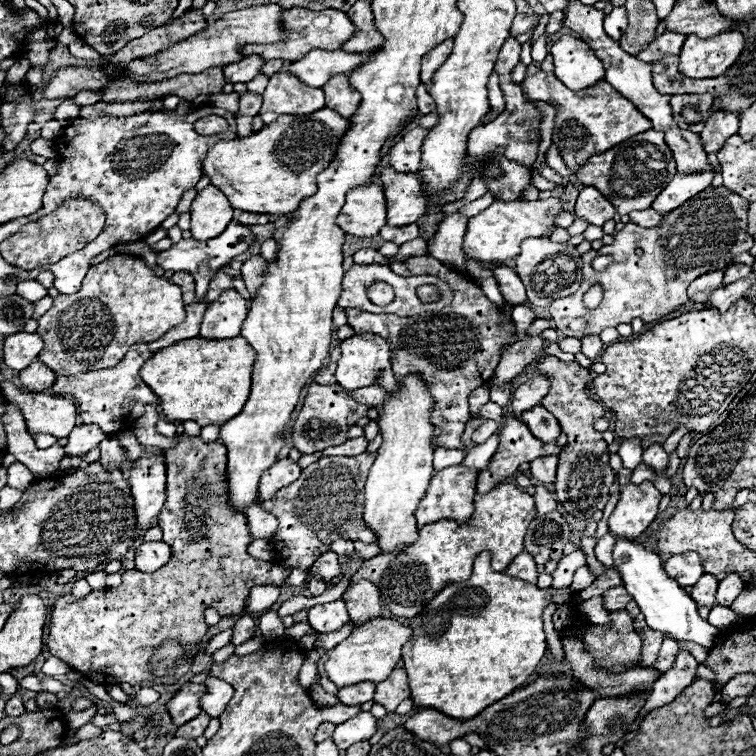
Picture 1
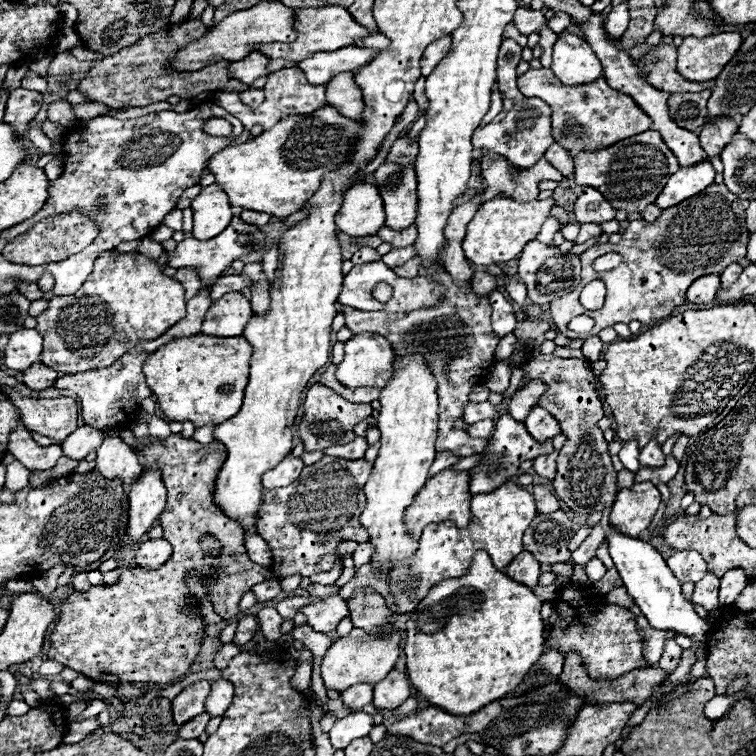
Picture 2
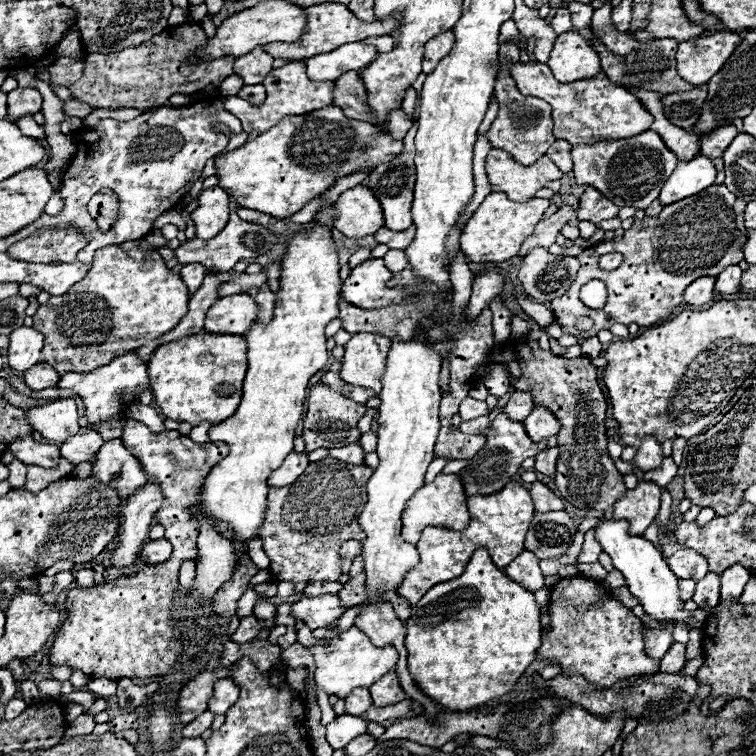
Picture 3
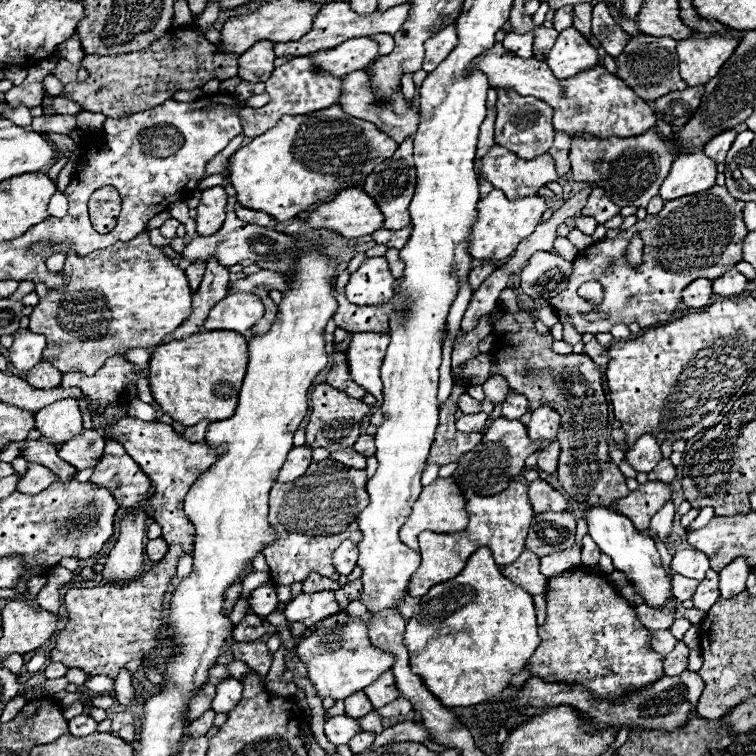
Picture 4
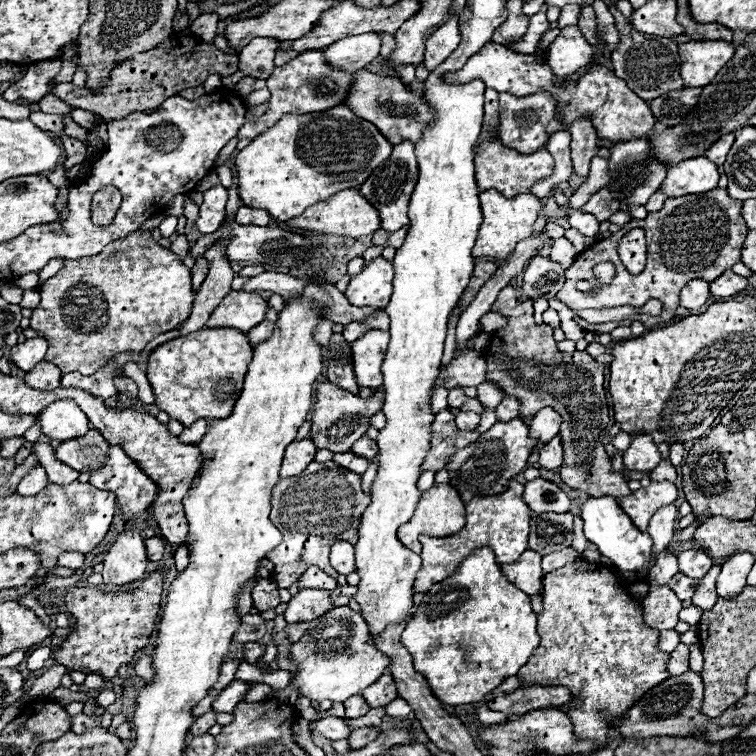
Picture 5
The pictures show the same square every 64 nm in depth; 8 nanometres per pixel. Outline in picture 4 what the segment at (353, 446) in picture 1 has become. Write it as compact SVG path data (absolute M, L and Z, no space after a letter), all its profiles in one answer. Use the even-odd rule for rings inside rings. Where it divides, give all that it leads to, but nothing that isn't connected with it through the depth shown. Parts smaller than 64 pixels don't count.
M346 448L346 450L340 450L340 452L332 452L332 460L340 462L340 464L348 464L350 468L358 468L358 470L366 468L366 458L360 456L352 448Z

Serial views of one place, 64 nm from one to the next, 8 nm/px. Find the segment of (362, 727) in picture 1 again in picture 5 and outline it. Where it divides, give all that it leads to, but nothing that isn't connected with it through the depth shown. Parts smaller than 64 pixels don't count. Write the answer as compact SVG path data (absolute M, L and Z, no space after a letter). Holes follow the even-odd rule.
M326 716L326 718L320 718L316 724L314 724L314 730L328 738L328 740L340 740L340 738L348 738L350 734L350 728L344 724L342 718L336 718L336 716Z

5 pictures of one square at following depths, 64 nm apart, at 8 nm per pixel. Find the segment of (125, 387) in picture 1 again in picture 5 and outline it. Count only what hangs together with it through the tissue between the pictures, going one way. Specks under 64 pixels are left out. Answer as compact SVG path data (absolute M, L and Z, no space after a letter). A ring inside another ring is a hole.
M108 362L104 368L100 368L96 374L92 376L82 376L80 372L70 372L62 376L62 386L64 388L82 388L94 396L100 398L110 398L114 394L118 394L116 386L114 386L114 376L116 376L116 364Z

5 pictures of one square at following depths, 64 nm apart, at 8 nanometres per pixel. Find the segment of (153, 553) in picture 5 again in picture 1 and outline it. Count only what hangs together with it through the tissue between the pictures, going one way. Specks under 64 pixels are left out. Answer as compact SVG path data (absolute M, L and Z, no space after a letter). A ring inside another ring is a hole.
M162 540L142 542L136 550L136 568L140 572L156 572L170 560L170 546Z

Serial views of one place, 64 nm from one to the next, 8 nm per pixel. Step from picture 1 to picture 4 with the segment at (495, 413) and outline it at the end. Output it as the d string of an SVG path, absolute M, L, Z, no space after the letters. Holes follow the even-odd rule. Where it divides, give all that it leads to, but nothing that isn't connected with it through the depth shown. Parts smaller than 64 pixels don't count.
M462 394L458 396L456 400L456 406L464 412L464 414L472 414L472 412L480 412L480 402L476 402L474 398L470 398L468 394Z

